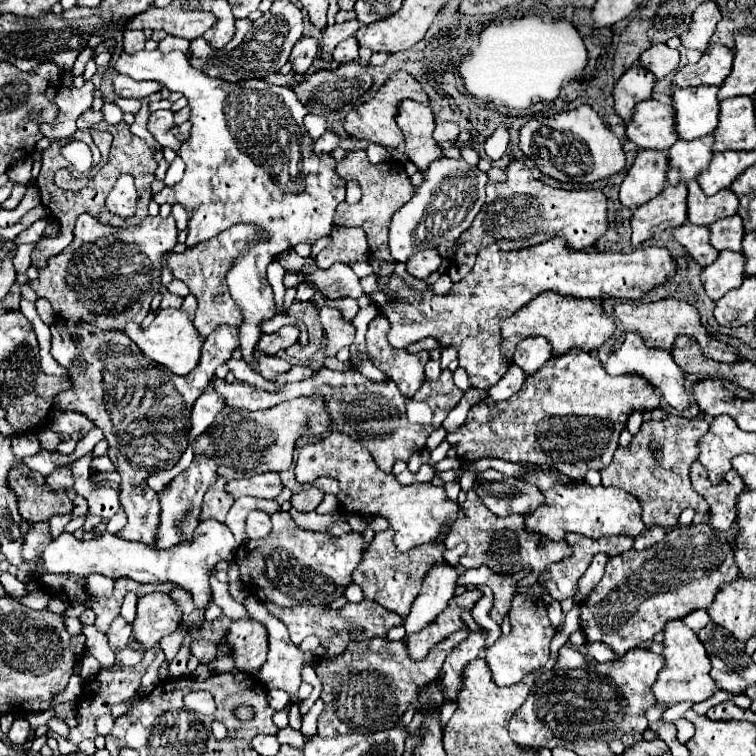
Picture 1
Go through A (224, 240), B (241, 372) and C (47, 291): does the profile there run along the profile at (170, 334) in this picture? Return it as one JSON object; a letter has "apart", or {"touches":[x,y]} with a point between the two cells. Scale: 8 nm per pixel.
{"A":{"touches":[197,330]},"B":"apart","C":{"touches":[130,321]}}

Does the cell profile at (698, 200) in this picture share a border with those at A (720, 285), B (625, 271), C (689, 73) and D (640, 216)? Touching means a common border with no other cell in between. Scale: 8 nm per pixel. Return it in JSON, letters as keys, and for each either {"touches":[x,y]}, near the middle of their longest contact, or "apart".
{"A":"apart","B":"apart","C":"apart","D":{"touches":[685,201]}}

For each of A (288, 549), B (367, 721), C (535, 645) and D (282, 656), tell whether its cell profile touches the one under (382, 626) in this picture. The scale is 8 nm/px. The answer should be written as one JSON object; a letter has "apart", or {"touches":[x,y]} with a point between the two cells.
{"A":{"touches":[296,604]},"B":{"touches":[364,638]},"C":"apart","D":{"touches":[282,623]}}

